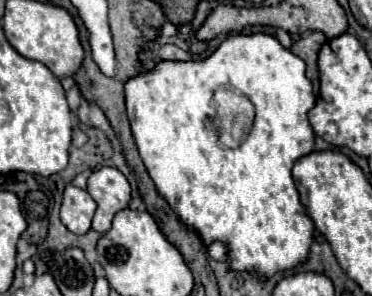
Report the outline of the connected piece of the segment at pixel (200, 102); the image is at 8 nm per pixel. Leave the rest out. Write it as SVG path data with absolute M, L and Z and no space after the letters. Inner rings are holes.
M227 34L219 48L205 60L159 60L153 70L129 78L125 82L125 100L139 154L159 194L169 202L181 222L201 234L205 244L219 240L229 246L231 268L273 276L277 270L293 268L307 258L315 226L295 190L291 168L295 160L313 150L315 134L307 112L315 106L315 96L305 76L305 62L299 56L283 48L271 34ZM219 84L247 92L255 104L255 124L243 148L219 148L215 144L215 132L207 128L207 118L199 116Z

